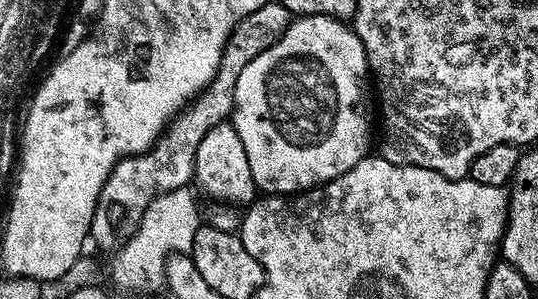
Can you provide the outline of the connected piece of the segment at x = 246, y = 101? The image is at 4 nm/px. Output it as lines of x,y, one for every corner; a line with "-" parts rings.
298,16
291,21
290,27
252,64
240,72
240,80
236,80
236,96
234,97
234,112
232,121
236,132
240,136
240,144
244,144
244,152
248,155
248,168
252,168
252,180
259,191
266,194
300,194
304,190
312,190
316,186
324,186
326,183
336,180
336,176
344,176
348,168
356,168
362,158
367,157
370,146
370,122
366,119
366,86
368,90
368,67
366,53
360,36
356,36
353,25
347,24
340,18
328,16

